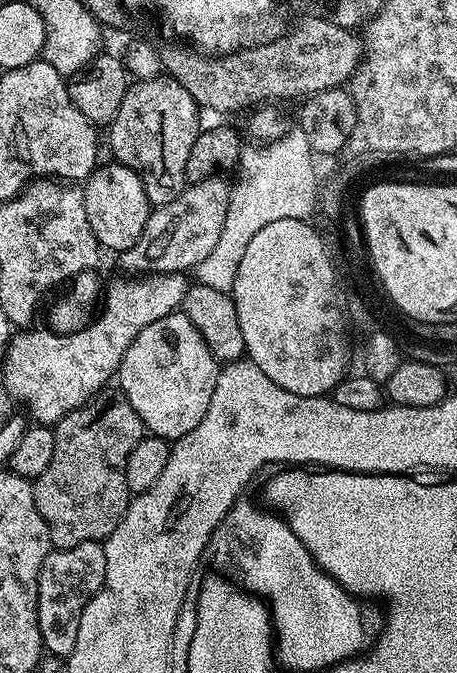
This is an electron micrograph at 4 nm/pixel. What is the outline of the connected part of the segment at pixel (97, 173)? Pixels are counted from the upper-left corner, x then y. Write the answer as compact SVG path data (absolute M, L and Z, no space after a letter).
M109 162L101 163L83 181L84 196L82 203L86 208L86 218L90 222L90 230L95 232L96 241L103 249L119 254L126 248L134 246L146 226L146 218L150 211L148 195L140 181L140 175L130 170L125 164Z

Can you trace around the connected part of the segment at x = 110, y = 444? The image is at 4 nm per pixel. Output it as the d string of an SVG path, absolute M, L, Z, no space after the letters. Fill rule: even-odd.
M119 390L108 391L101 391L81 408L67 412L56 423L54 454L50 458L50 466L46 466L46 470L42 470L42 474L32 480L34 506L46 522L53 549L73 548L91 540L107 540L128 509L130 493L126 482L126 462L134 446L145 435L146 429L124 393Z

